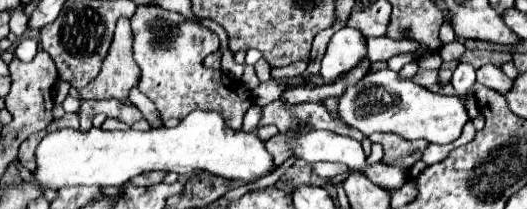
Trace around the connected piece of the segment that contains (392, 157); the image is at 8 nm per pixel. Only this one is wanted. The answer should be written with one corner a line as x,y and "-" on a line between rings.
378,133
378,135
370,135
371,142
382,143
384,147
384,163
388,165
397,165
403,169
409,170
414,161
420,161
422,154
426,149
426,141
406,141
398,135
390,135
390,133

